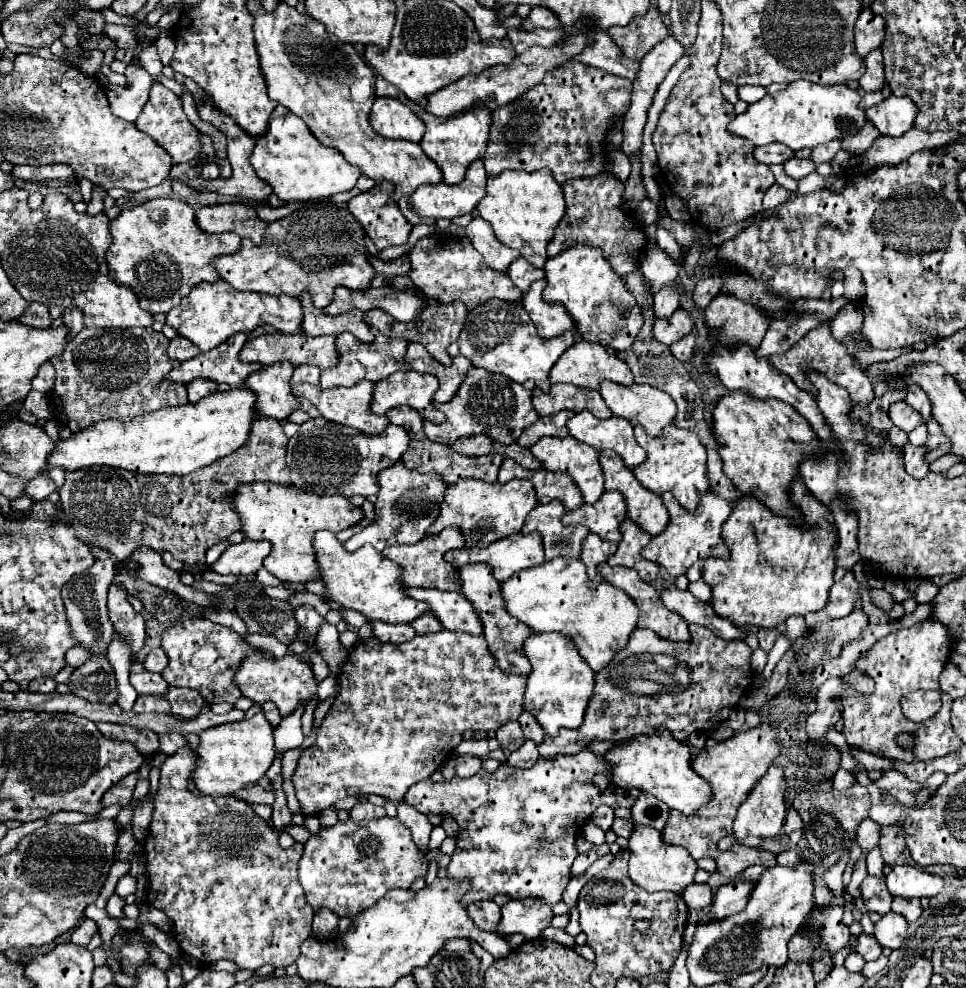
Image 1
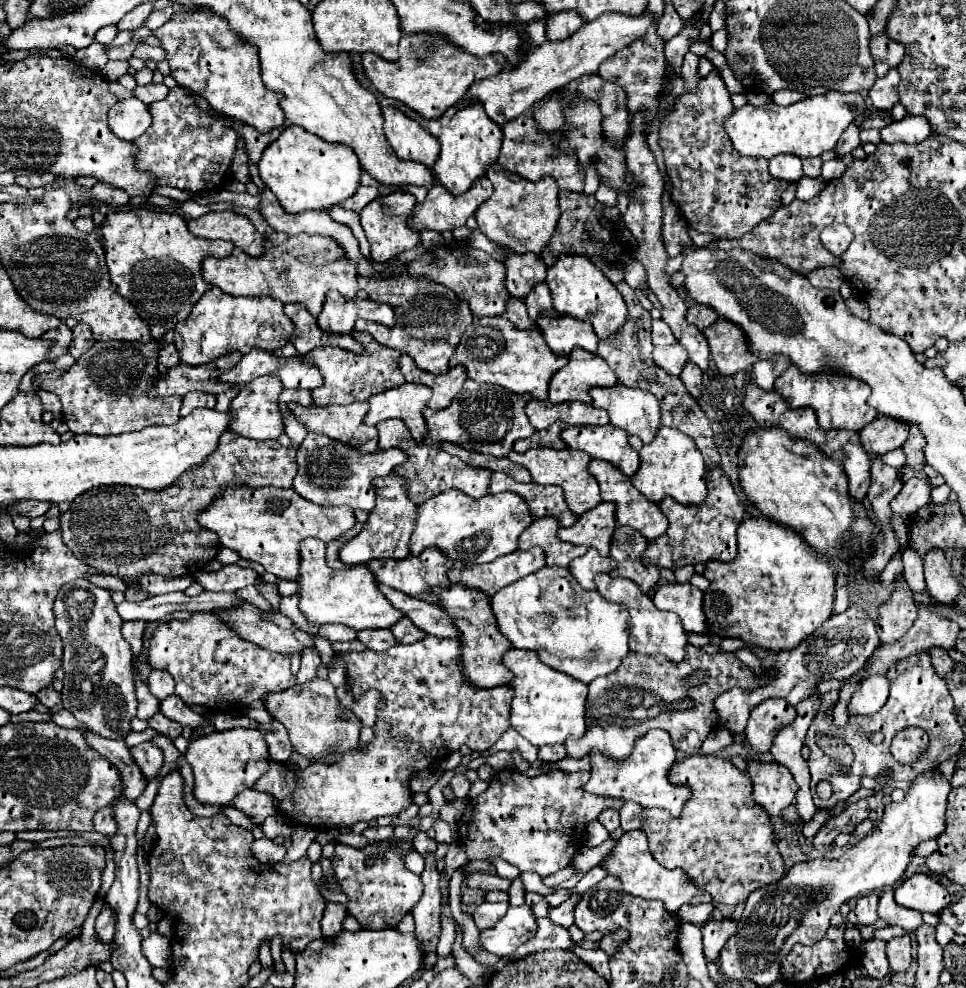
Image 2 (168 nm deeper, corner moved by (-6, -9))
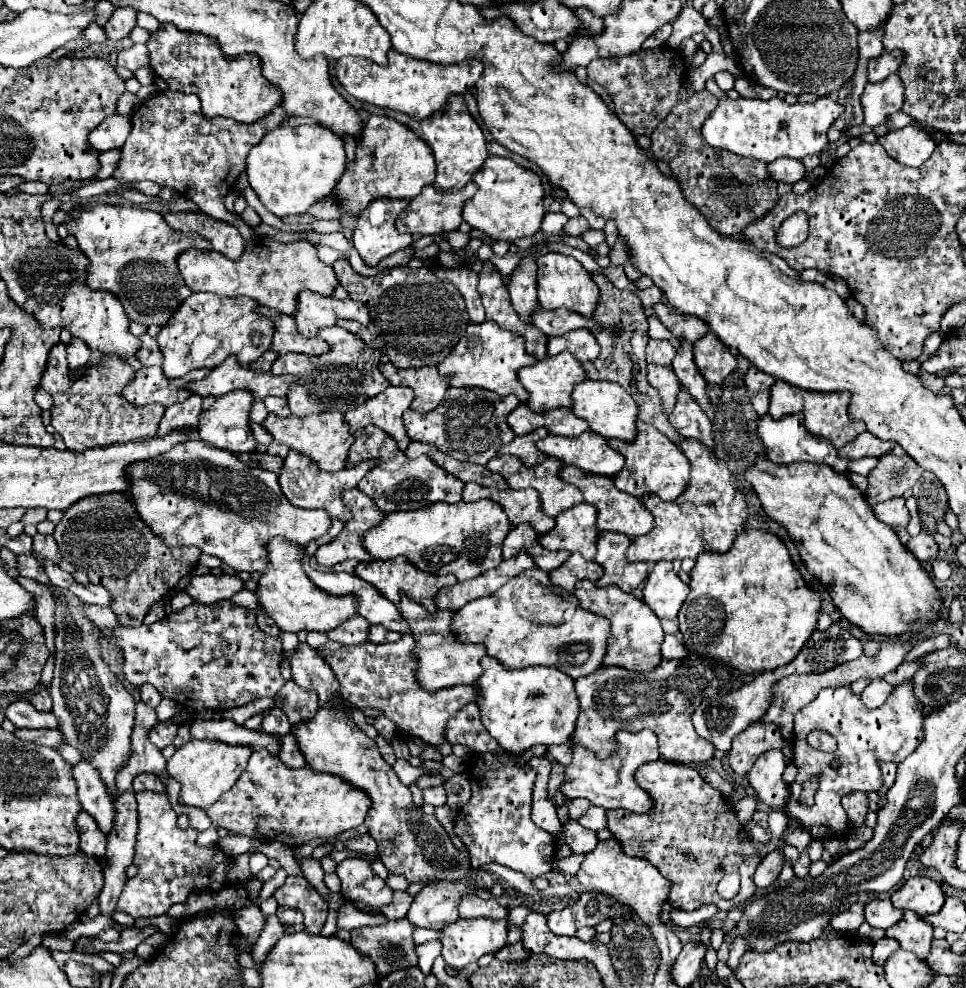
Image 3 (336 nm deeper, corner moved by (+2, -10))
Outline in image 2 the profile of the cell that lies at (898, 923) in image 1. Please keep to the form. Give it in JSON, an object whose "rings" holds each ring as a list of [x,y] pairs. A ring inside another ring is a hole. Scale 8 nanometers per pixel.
{"rings":[[[904,934],[900,938],[892,938],[886,942],[886,956],[890,962],[890,968],[894,972],[904,972],[910,962],[912,962],[912,954],[910,954],[910,936]]]}

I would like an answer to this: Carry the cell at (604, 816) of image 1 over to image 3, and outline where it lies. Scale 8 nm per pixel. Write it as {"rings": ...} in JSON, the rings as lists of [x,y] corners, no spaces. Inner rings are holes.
{"rings":[[[590,807],[580,819],[578,823],[586,829],[592,829],[592,831],[600,831],[606,827],[606,809],[604,807]]]}

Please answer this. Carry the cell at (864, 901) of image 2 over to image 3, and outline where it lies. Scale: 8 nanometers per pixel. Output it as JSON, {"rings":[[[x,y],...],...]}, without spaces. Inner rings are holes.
{"rings":[[[854,903],[846,911],[832,917],[832,927],[836,931],[856,931],[864,923],[864,903]]]}

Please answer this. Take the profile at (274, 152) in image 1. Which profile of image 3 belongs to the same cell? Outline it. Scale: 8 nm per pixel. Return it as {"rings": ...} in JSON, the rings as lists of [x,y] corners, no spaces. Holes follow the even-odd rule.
{"rings":[[[320,125],[276,127],[268,131],[246,157],[248,183],[262,205],[278,217],[302,215],[314,203],[334,191],[336,181],[344,173],[346,155],[342,139]]]}

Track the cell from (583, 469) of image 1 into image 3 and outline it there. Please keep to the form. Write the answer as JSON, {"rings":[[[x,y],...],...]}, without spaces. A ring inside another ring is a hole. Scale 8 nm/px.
{"rings":[[[498,455],[498,457],[492,457],[486,463],[486,467],[488,467],[488,471],[500,473],[506,479],[506,483],[508,483],[510,489],[528,489],[528,487],[536,489],[538,495],[540,495],[542,511],[548,517],[556,517],[558,513],[562,513],[562,511],[566,511],[566,509],[570,509],[570,507],[574,507],[574,505],[578,505],[578,503],[584,501],[582,493],[576,491],[574,485],[568,485],[568,483],[564,483],[558,477],[558,469],[562,467],[562,463],[556,461],[556,459],[552,459],[552,457],[548,457],[544,463],[538,463],[536,467],[524,467],[524,465],[520,465],[520,459],[512,457],[512,455]]]}

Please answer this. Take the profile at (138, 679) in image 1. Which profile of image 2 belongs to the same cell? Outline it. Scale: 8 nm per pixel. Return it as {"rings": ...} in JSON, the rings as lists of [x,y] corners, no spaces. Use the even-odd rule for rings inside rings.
{"rings":[[[174,694],[164,698],[164,702],[160,702],[160,714],[180,722],[182,726],[190,726],[190,728],[204,724],[204,718],[200,714],[196,714],[182,698],[176,698]]]}

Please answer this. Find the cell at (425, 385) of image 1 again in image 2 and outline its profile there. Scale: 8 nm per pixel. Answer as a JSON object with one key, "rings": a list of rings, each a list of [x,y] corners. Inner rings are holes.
{"rings":[[[406,382],[384,394],[376,394],[376,398],[370,398],[368,400],[370,410],[364,422],[370,426],[376,426],[378,422],[388,420],[388,418],[400,418],[410,428],[412,438],[416,442],[422,442],[428,430],[428,426],[424,426],[422,410],[426,408],[430,398],[432,398],[432,388],[424,384]]]}

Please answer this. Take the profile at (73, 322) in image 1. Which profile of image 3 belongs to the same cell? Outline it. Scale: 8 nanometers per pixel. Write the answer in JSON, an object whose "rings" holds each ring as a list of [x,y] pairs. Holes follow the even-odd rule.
{"rings":[[[72,339],[70,347],[68,347],[68,365],[70,365],[70,371],[76,373],[76,379],[82,379],[90,365],[90,349],[88,345],[82,341],[82,339]]]}

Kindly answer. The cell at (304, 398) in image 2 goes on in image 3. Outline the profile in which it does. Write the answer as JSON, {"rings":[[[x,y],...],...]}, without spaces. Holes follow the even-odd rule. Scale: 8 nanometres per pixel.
{"rings":[[[268,397],[268,399],[264,399],[264,405],[266,405],[268,413],[274,413],[278,417],[290,415],[290,409],[288,409],[288,403],[284,397]]]}

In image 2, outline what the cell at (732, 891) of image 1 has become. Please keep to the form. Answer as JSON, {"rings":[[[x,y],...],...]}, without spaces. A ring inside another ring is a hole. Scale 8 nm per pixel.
{"rings":[[[730,916],[728,918],[722,918],[722,920],[708,920],[704,926],[702,926],[702,936],[704,936],[704,954],[706,958],[710,960],[716,960],[720,950],[724,948],[726,940],[730,938],[730,934],[734,934],[738,928],[738,922],[732,920]]]}

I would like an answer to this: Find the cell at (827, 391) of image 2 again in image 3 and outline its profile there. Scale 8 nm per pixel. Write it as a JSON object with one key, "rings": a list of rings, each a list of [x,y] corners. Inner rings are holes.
{"rings":[[[776,381],[772,385],[770,391],[770,415],[772,419],[780,419],[784,415],[792,415],[792,413],[802,413],[806,417],[806,429],[812,435],[824,437],[828,439],[836,449],[848,445],[852,439],[856,439],[856,435],[864,433],[866,427],[860,421],[852,421],[848,417],[848,405],[850,405],[850,397],[848,393],[816,393],[816,391],[804,391],[798,387],[792,387],[788,383],[780,383]]]}

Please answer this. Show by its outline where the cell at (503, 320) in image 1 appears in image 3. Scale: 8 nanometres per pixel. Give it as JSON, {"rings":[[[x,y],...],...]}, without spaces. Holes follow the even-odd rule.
{"rings":[[[484,321],[480,325],[466,327],[466,335],[458,341],[442,365],[438,365],[438,371],[448,379],[450,387],[482,387],[502,397],[512,393],[524,403],[528,399],[528,393],[520,385],[516,371],[532,363],[536,363],[536,359],[526,353],[524,337],[514,335],[512,331],[506,331],[492,321]]]}

